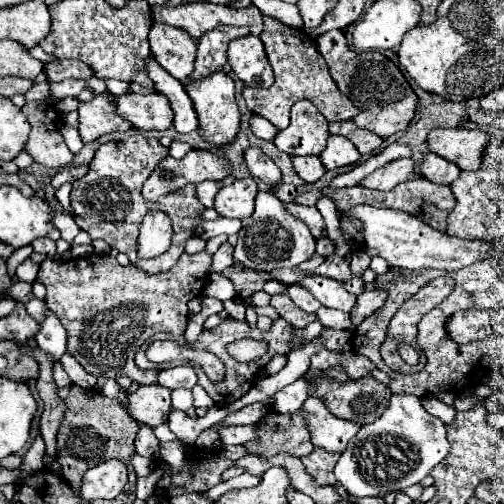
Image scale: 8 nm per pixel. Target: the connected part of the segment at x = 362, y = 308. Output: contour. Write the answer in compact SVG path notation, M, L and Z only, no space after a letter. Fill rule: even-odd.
M366 291L366 293L358 295L354 311L350 311L350 331L354 331L358 327L358 323L362 323L376 309L380 309L384 305L384 299L386 299L384 291Z

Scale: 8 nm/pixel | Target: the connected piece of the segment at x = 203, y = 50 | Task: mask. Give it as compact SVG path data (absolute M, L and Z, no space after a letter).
M218 26L198 39L198 53L192 71L192 79L200 79L210 75L212 71L226 65L226 45L230 39L238 39L248 35L248 27Z

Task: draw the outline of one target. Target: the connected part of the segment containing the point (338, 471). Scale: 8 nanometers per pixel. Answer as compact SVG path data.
M392 395L388 409L372 425L364 425L334 467L336 479L352 497L400 493L420 483L430 469L448 454L446 425L424 411L414 395Z

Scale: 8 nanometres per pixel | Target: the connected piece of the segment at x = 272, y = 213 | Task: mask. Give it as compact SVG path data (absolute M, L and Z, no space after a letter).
M270 191L258 193L254 213L242 223L244 225L238 231L238 243L234 247L234 261L242 263L244 267L250 267L254 271L296 267L316 253L316 239L312 237L308 225L286 213L280 199Z

